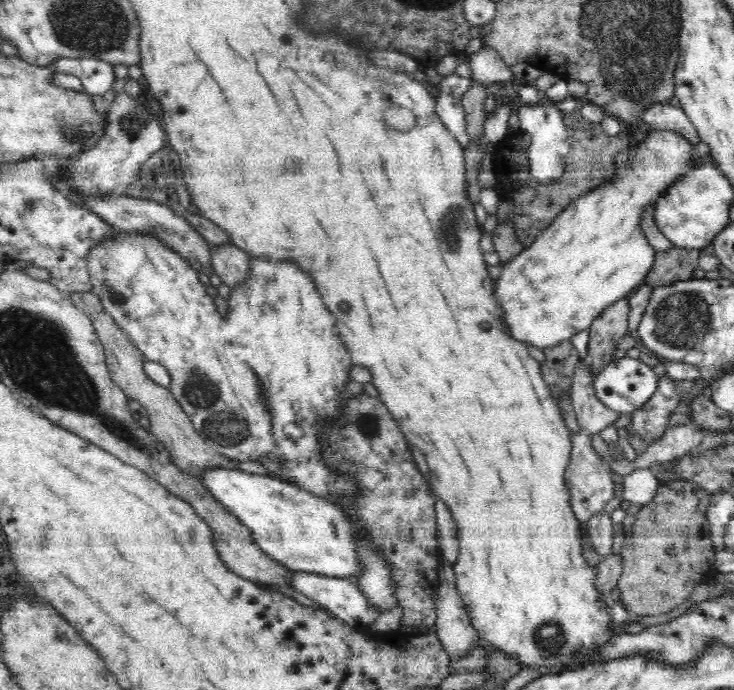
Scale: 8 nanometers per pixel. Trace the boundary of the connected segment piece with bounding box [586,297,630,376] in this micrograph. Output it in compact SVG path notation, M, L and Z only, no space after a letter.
M627 297L606 308L590 326L588 352L590 359L586 363L593 376L598 376L608 364L614 362L613 355L618 350L619 341L629 335L628 318L630 315Z

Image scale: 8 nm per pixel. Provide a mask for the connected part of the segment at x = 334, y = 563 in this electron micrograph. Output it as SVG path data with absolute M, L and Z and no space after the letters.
M212 467L203 472L201 483L224 508L250 528L252 540L286 568L349 581L360 576L361 562L356 556L352 519L342 507L271 474Z

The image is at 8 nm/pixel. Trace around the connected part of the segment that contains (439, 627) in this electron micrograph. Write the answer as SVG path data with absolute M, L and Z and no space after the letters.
M442 562L438 570L438 597L434 631L450 658L458 660L481 640L468 618L463 600L456 588L456 578L452 564Z

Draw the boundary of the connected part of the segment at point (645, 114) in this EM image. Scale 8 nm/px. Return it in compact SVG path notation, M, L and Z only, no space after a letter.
M669 102L652 104L650 108L644 109L638 114L638 119L653 128L675 129L675 132L679 132L680 136L687 137L687 140L690 140L694 145L701 142L696 127L693 126L684 109L672 106Z

